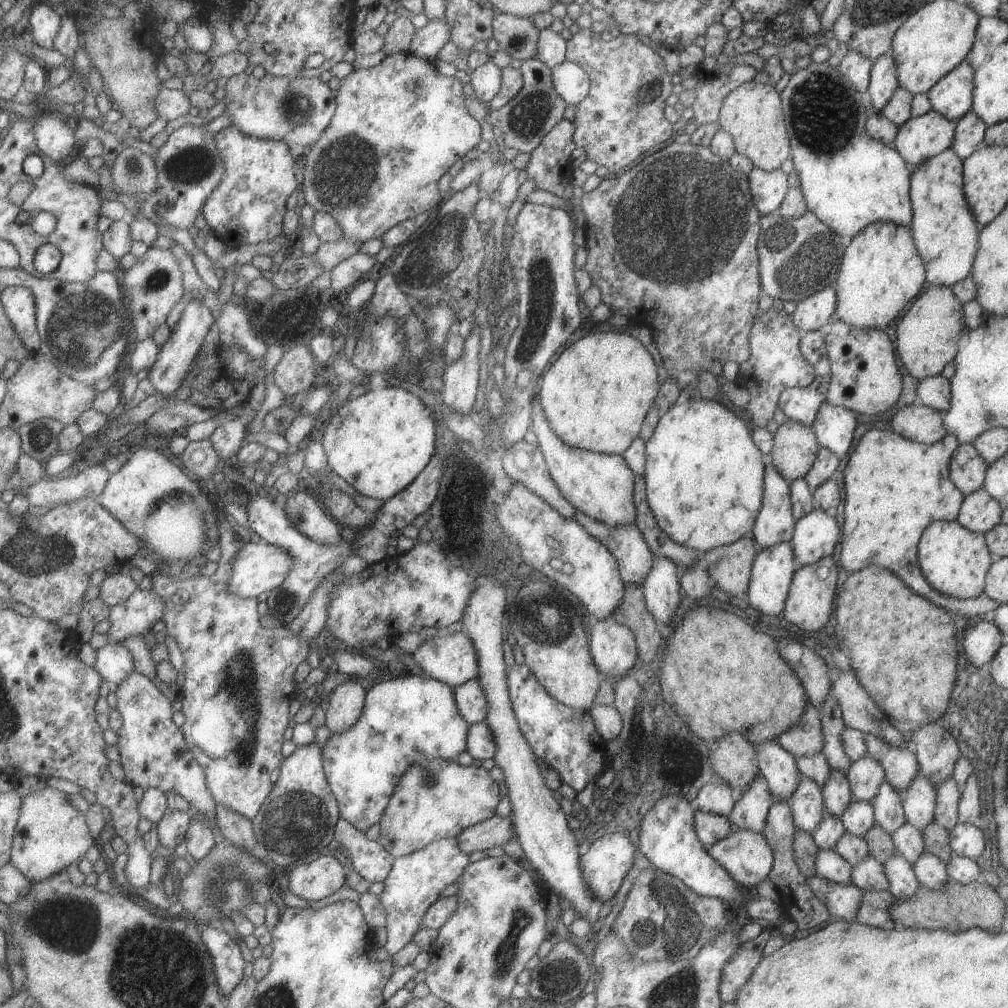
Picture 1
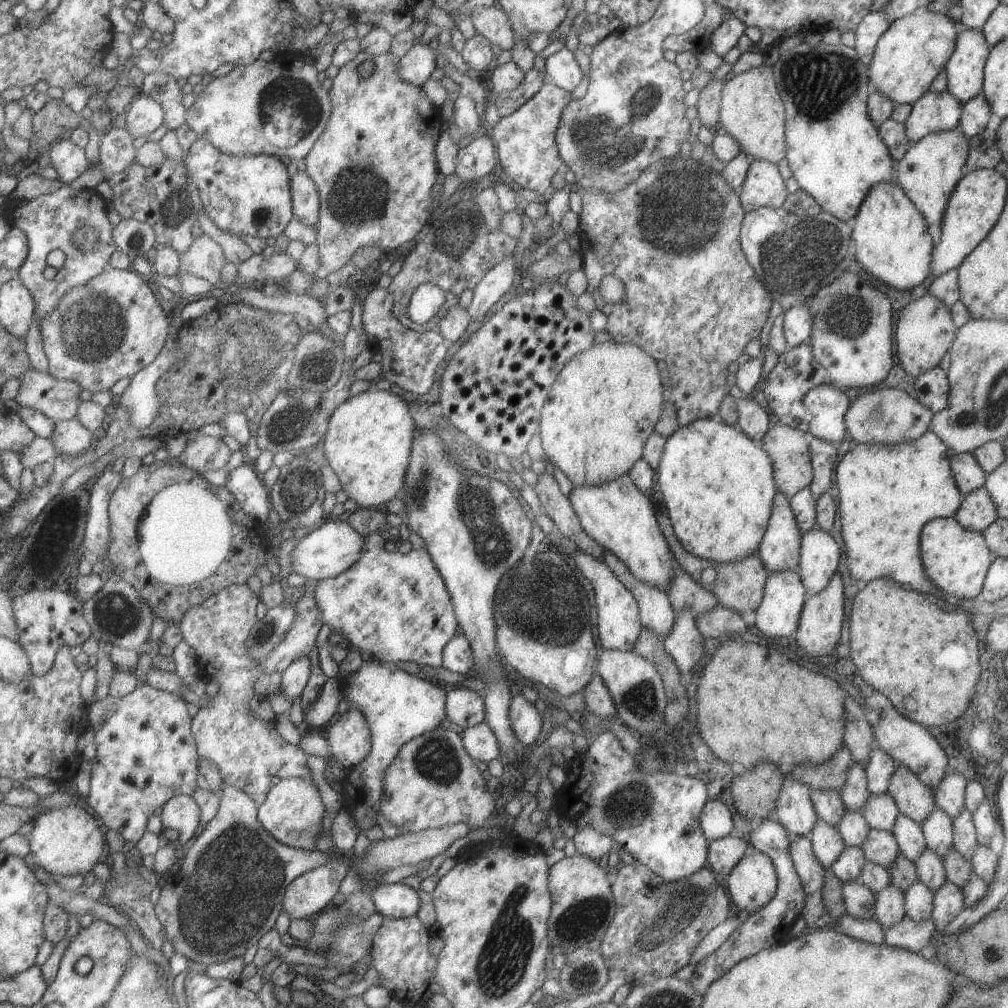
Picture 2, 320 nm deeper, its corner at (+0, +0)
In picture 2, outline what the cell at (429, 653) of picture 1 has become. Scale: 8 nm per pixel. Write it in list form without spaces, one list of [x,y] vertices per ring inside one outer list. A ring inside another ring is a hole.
[[[463,634],[454,636],[443,647],[442,667],[454,673],[469,674],[474,672],[476,664],[469,641]]]

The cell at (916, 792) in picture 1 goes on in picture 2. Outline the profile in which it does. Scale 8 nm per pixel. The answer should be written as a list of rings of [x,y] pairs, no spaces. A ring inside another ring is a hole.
[[[934,804],[931,814],[924,819],[920,827],[926,848],[932,850],[939,858],[943,858],[952,848],[952,818]]]

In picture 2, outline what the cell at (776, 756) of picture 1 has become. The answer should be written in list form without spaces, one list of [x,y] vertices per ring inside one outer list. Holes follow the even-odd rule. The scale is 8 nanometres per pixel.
[[[789,775],[783,776],[784,781],[773,814],[775,821],[789,836],[808,836],[818,819],[810,799],[810,788],[794,781]]]

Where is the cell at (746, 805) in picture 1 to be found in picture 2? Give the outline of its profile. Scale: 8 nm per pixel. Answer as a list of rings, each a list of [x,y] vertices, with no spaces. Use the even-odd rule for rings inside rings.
[[[775,818],[762,820],[759,827],[756,830],[751,830],[748,834],[748,842],[753,846],[755,852],[763,853],[771,860],[776,872],[777,890],[775,896],[761,910],[752,916],[743,916],[743,920],[727,936],[723,944],[695,964],[687,982],[697,994],[702,996],[711,981],[725,974],[737,961],[760,950],[783,944],[788,938],[789,929],[800,916],[801,909],[805,904],[804,890],[789,854],[789,841],[788,832],[775,821]]]

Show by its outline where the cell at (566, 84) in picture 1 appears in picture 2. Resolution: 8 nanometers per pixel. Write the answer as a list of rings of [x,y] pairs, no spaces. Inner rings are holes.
[[[566,47],[547,57],[545,68],[546,79],[569,92],[579,84],[584,75],[576,57]]]

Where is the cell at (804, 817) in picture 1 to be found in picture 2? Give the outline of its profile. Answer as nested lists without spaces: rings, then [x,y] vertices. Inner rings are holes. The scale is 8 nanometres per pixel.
[[[819,818],[810,830],[808,839],[811,841],[815,856],[825,869],[830,868],[846,847],[837,828]]]

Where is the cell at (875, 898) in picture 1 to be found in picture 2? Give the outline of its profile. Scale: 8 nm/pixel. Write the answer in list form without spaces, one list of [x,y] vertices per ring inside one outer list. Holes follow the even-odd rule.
[[[904,916],[897,924],[883,931],[884,944],[918,953],[923,946],[932,942],[932,937],[937,931],[938,926],[932,918],[916,923]]]

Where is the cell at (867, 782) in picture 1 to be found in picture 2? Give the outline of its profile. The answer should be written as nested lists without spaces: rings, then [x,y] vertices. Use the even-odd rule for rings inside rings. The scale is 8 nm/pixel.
[[[888,793],[870,794],[861,810],[861,815],[870,829],[887,832],[890,832],[898,814],[897,805]]]

